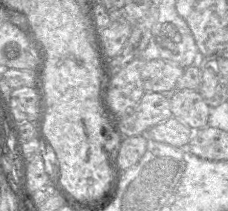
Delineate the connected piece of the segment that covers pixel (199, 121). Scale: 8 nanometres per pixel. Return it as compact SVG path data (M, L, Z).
M176 90L169 95L172 114L192 130L208 126L210 106L199 91Z

